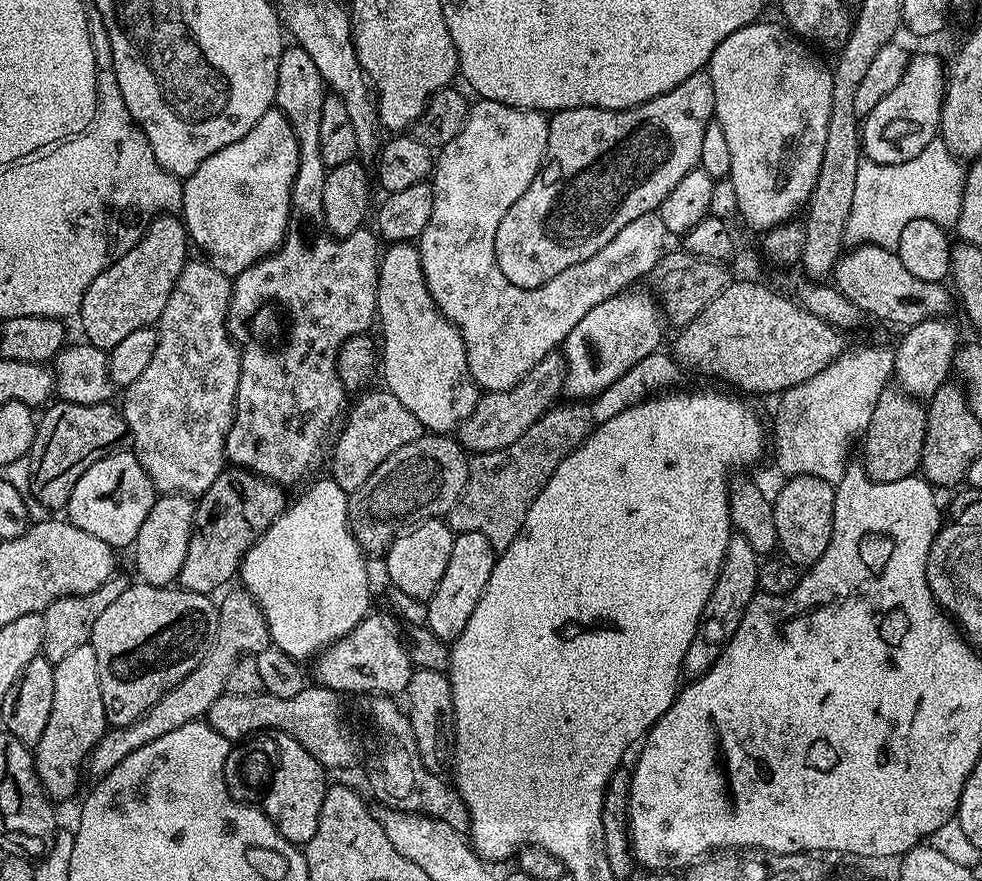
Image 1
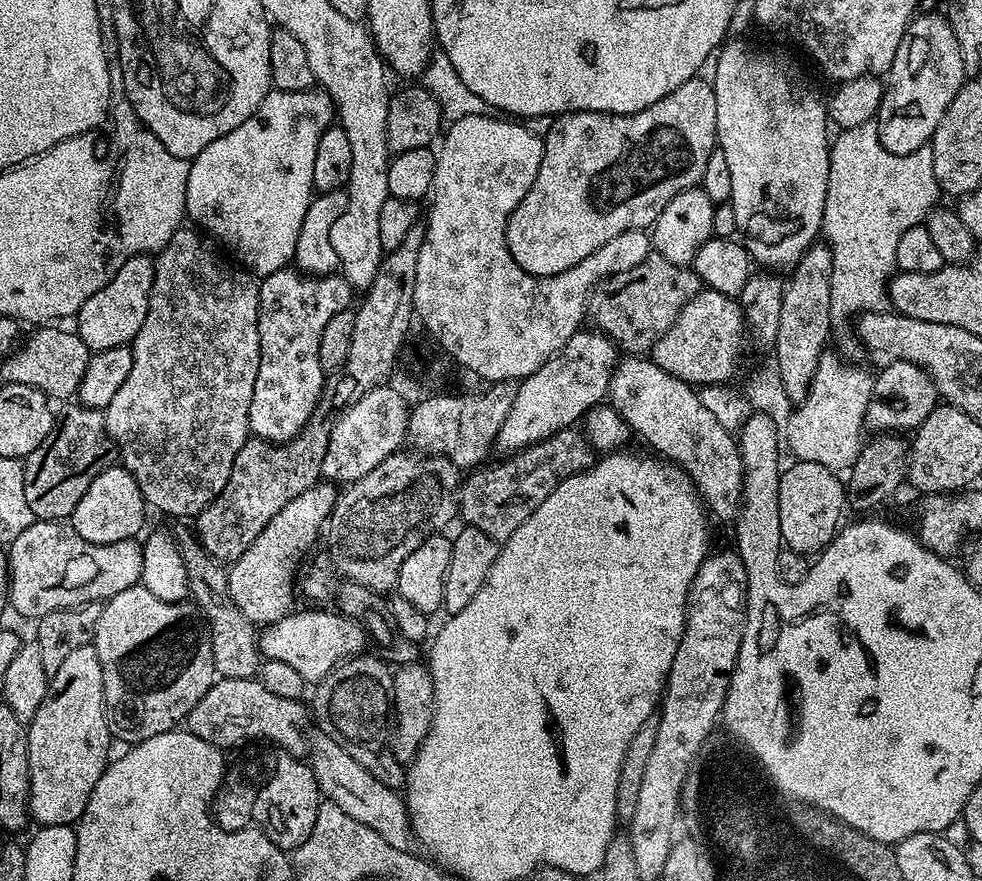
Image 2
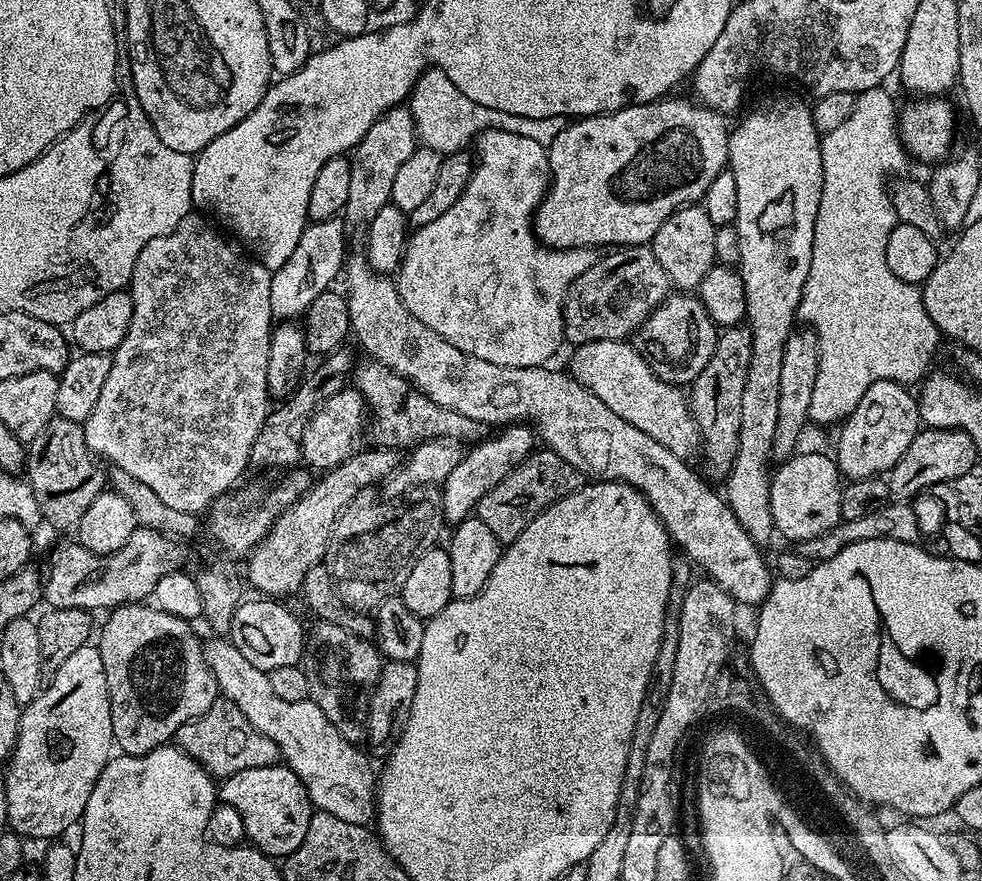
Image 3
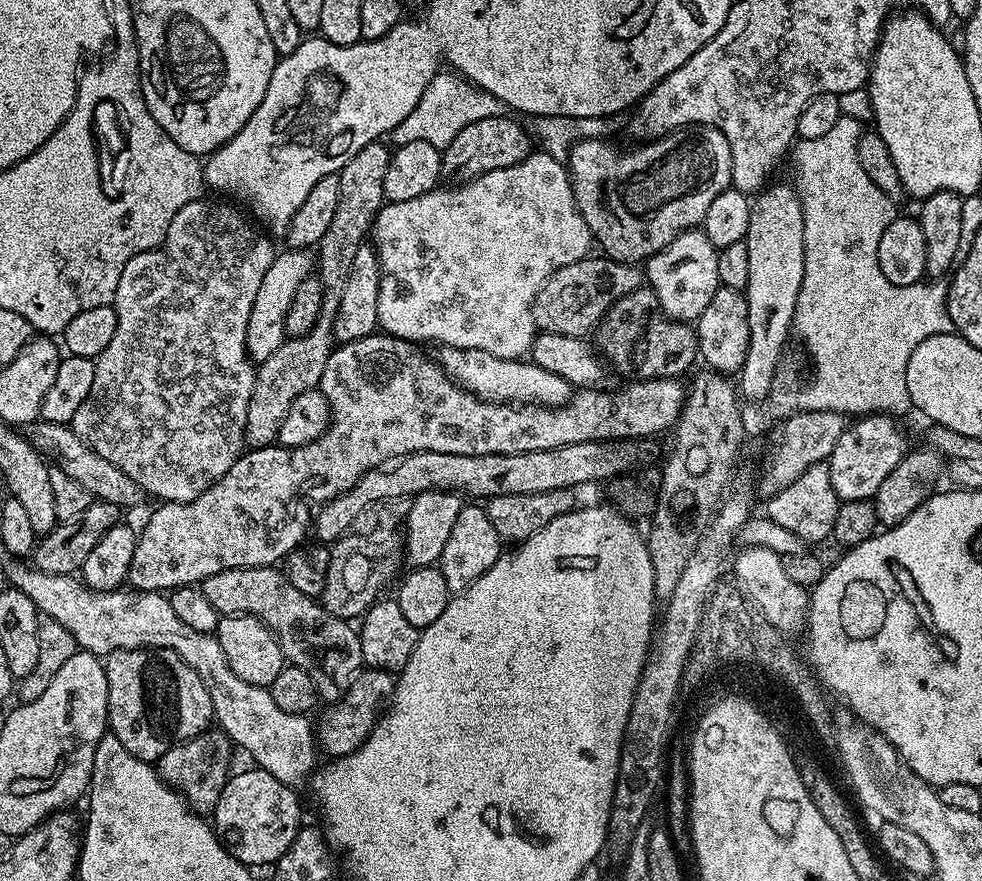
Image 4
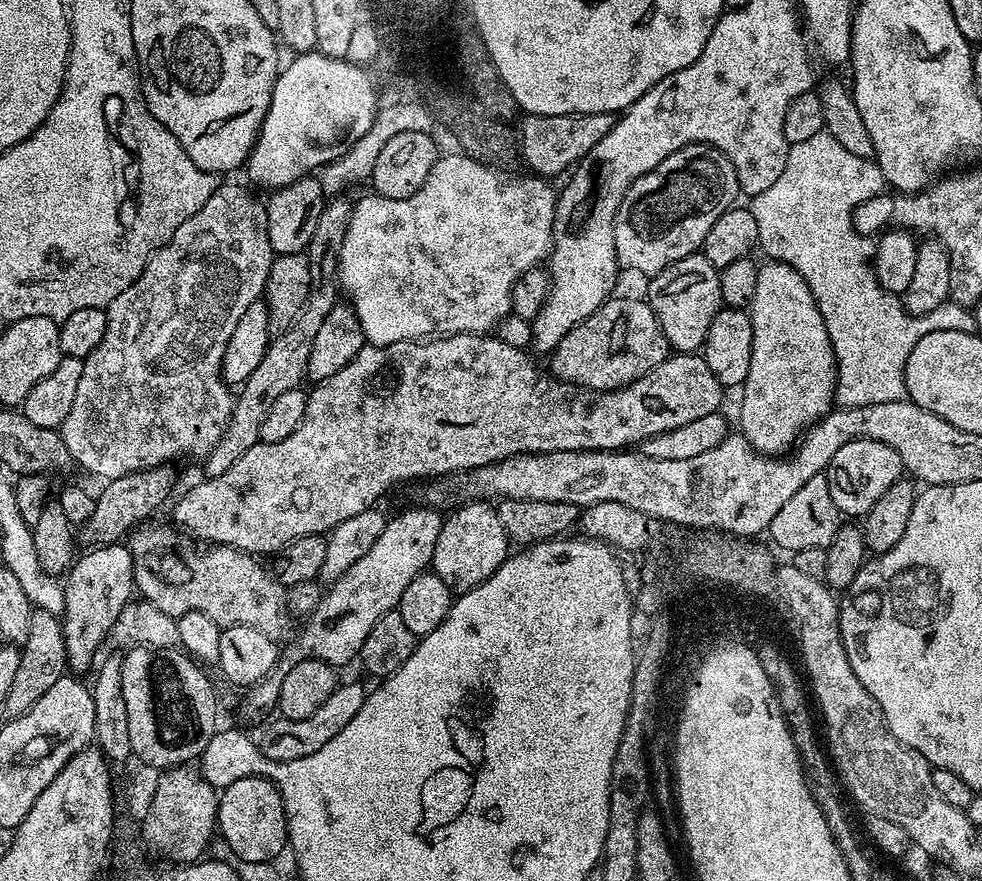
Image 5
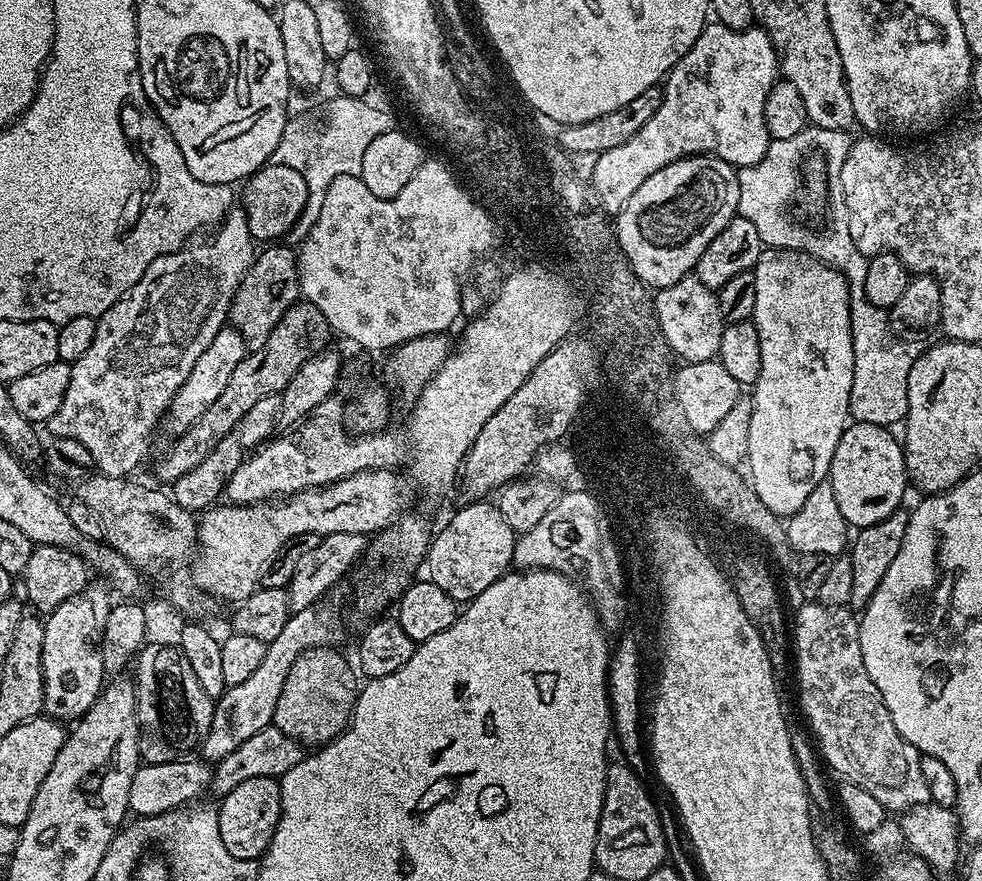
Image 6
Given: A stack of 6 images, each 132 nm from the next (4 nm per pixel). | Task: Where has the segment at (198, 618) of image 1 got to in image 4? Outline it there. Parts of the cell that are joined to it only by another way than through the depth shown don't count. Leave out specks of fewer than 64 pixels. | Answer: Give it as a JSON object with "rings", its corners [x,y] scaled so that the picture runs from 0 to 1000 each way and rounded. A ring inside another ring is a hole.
{"rings":[[[137,736],[120,738],[108,746],[106,756],[110,775],[110,820],[113,834],[119,835],[136,860],[158,865],[173,851],[173,847],[183,844],[186,840],[198,838],[204,831],[211,831],[217,821],[214,788],[206,770],[181,742],[172,736]]]}

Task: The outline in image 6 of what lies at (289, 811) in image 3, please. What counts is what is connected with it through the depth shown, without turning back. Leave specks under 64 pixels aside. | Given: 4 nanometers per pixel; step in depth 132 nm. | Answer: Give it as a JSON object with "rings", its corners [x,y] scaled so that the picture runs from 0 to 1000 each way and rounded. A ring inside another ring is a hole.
{"rings":[[[279,881],[251,883],[243,892],[238,892],[222,913],[222,942],[225,943],[227,959],[240,974],[261,978],[273,965],[273,957],[282,952],[281,939],[287,932],[287,905],[285,886]]]}

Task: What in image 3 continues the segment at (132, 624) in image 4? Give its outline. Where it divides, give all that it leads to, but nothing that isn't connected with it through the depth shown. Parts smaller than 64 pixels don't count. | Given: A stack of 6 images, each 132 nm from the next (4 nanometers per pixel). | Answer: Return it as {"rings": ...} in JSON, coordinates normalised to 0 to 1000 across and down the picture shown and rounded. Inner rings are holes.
{"rings":[[[216,724],[208,731],[208,746],[216,757],[223,789],[229,795],[236,795],[246,810],[251,810],[251,820],[259,824],[279,847],[283,847],[286,864],[312,892],[312,901],[316,906],[319,918],[332,924],[340,924],[340,928],[348,928],[348,933],[360,933],[372,938],[380,934],[383,925],[384,877],[379,876],[379,867],[324,806],[319,795],[308,797],[291,797],[279,788],[275,779],[273,764],[263,760],[246,741],[237,733],[235,725]]]}

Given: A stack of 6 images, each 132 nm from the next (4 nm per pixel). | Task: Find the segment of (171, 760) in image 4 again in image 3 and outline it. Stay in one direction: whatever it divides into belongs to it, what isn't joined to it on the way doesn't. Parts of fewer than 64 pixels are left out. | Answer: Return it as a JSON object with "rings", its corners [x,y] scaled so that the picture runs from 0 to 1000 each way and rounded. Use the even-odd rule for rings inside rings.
{"rings":[[[221,792],[210,810],[189,820],[189,824],[181,824],[177,844],[224,888],[242,879],[242,874],[286,866],[283,847],[279,847],[271,833],[259,829],[259,824],[251,820],[251,810],[246,810],[236,795],[227,792]]]}

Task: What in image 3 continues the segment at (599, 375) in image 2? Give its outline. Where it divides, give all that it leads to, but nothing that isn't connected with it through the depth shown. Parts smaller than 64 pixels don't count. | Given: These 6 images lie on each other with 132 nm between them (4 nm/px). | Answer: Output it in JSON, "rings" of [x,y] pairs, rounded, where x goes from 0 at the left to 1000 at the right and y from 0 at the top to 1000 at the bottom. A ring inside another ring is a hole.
{"rings":[[[537,480],[518,481],[510,485],[506,495],[498,494],[496,497],[482,503],[473,514],[473,520],[458,533],[451,552],[452,589],[457,596],[463,597],[470,590],[482,585],[484,574],[523,529],[527,529],[544,511],[544,490]]]}

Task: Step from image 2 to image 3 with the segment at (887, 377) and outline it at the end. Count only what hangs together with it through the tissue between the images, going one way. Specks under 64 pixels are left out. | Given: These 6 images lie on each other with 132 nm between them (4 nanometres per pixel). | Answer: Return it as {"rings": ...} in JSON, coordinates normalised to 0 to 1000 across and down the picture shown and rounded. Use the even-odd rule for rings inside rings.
{"rings":[[[909,431],[890,434],[878,447],[878,456],[870,461],[865,472],[854,482],[855,496],[851,499],[849,521],[860,546],[881,545],[887,540],[899,541],[923,515],[927,502],[939,488],[937,456],[924,439]]]}

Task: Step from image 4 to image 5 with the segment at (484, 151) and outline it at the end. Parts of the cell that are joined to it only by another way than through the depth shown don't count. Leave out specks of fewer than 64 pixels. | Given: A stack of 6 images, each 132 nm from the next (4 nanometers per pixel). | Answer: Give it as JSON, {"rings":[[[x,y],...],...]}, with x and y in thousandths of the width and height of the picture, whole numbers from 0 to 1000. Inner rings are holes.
{"rings":[[[606,127],[592,132],[543,132],[533,133],[530,141],[530,173],[541,194],[551,202],[573,201],[627,142],[628,133],[621,127]]]}

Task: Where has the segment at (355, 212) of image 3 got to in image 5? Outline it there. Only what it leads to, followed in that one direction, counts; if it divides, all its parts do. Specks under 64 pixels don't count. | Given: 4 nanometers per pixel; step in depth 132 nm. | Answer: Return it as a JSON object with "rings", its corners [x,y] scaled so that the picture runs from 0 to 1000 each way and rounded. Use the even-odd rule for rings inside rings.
{"rings":[[[347,220],[335,226],[330,233],[328,243],[324,247],[324,257],[320,257],[320,270],[316,270],[312,289],[316,297],[316,334],[314,346],[303,356],[299,370],[295,375],[284,378],[274,389],[267,411],[263,411],[261,419],[251,429],[251,434],[243,437],[242,448],[236,460],[236,473],[229,486],[228,495],[218,506],[207,523],[208,537],[212,543],[219,543],[230,538],[251,511],[265,503],[265,485],[271,470],[275,470],[275,461],[279,461],[283,447],[291,447],[291,443],[307,439],[314,421],[316,411],[316,393],[320,393],[320,379],[328,371],[328,361],[336,356],[336,352],[344,343],[344,297],[348,275],[352,272],[352,257],[356,254],[359,228],[353,227],[353,221]]]}

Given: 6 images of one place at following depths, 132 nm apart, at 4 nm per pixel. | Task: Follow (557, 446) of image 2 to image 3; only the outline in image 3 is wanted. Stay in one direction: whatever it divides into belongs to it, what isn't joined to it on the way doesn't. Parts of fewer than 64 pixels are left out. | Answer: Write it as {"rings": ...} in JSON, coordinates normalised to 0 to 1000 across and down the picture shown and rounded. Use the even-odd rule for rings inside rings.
{"rings":[[[557,506],[551,510],[551,513],[550,510],[543,511],[534,523],[523,529],[519,538],[515,538],[515,543],[511,543],[511,547],[507,547],[507,552],[503,552],[503,556],[499,556],[499,561],[495,561],[495,565],[491,565],[484,574],[484,585],[495,593],[510,619],[523,616],[527,606],[532,606],[532,602],[536,602],[536,597],[540,597],[548,583],[552,583],[564,570],[585,561],[597,548],[596,540],[585,533],[576,520],[568,520],[568,515],[564,515]]]}

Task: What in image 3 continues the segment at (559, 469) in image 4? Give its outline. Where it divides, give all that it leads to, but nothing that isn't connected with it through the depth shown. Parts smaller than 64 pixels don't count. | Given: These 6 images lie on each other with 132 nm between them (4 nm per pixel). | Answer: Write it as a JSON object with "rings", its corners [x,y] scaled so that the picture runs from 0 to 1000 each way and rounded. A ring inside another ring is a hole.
{"rings":[[[375,506],[375,510],[373,509],[359,513],[358,518],[349,522],[343,531],[333,532],[327,539],[330,540],[327,545],[323,544],[314,557],[308,560],[294,577],[290,577],[288,581],[282,585],[280,593],[271,606],[271,611],[267,611],[267,615],[263,615],[261,621],[253,628],[251,632],[251,639],[253,639],[251,658],[252,662],[254,658],[265,671],[262,673],[273,679],[293,679],[289,677],[297,675],[300,678],[308,665],[308,656],[312,656],[312,650],[316,648],[316,642],[327,639],[331,635],[337,604],[354,571],[363,562],[368,561],[369,556],[391,549],[408,530],[408,514],[404,510],[388,509],[386,506]]]}

